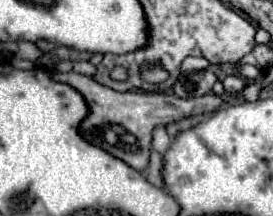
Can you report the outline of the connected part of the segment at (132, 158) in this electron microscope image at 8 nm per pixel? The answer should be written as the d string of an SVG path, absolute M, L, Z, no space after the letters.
M53 73L51 79L59 81L59 83L67 83L83 95L83 99L89 107L89 115L79 125L81 137L87 143L101 147L109 155L125 161L129 167L133 167L137 171L143 171L149 163L153 125L167 125L171 121L179 121L193 113L211 113L223 103L215 95L205 95L205 97L197 97L197 99L177 99L175 95L167 95L167 93L145 93L145 91L119 93L119 91L113 91L99 83L95 89L95 81L91 77L79 75L79 73Z

